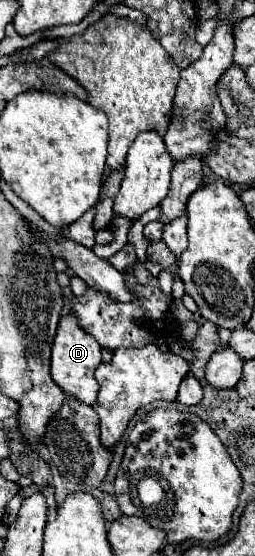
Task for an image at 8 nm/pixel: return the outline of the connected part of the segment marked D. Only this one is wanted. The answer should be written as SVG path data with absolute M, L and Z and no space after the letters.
M68 313L60 319L58 333L56 333L56 339L54 339L54 345L52 345L50 373L52 373L54 381L62 387L64 393L74 395L74 397L78 397L80 401L84 401L88 405L92 405L98 397L98 381L94 379L94 369L102 363L100 349L102 349L100 343L80 327L76 315Z

